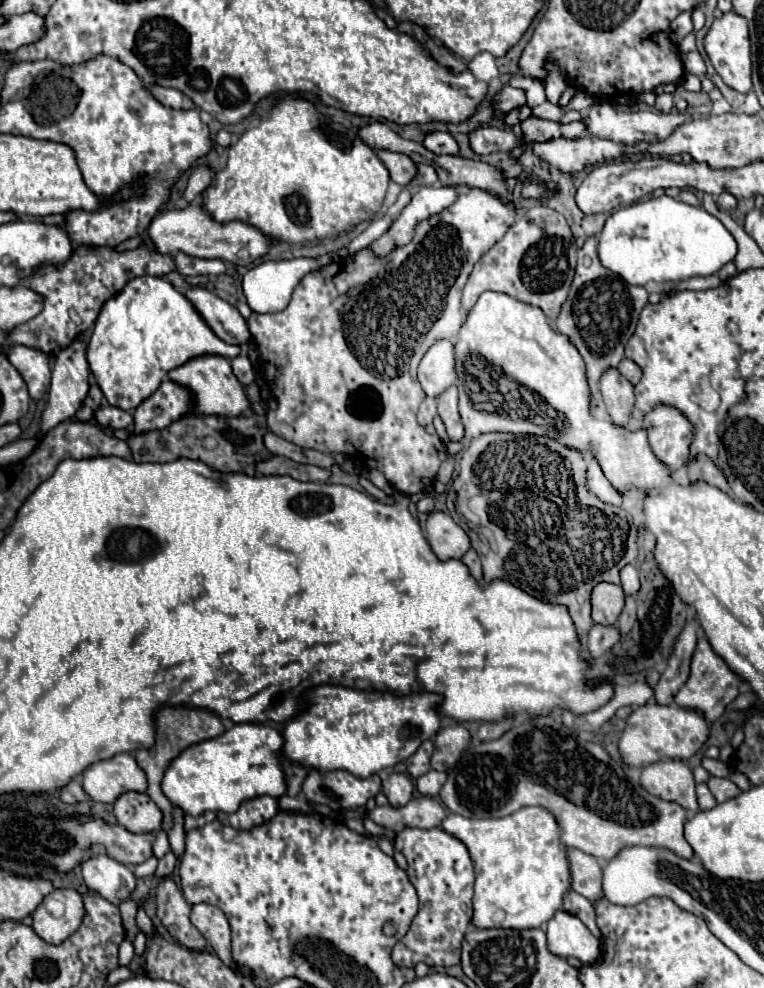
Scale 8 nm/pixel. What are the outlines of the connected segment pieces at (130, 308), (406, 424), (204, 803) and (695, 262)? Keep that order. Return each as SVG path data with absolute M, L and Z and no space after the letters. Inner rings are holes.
M156 276L134 278L106 300L88 344L88 364L100 390L110 406L122 410L134 410L156 392L170 370L206 354L234 358L240 346L220 340L192 302L166 278Z
M464 188L464 192L458 194L458 200L442 210L436 216L430 216L426 220L422 220L422 224L418 224L418 228L414 228L414 240L410 240L410 244L404 244L402 248L394 248L394 252L390 252L390 256L386 256L386 260L378 260L378 256L374 256L374 252L370 252L370 246L358 250L352 256L342 258L338 264L332 262L316 272L306 274L298 288L294 288L294 294L290 298L290 304L282 310L282 312L274 312L274 314L254 314L248 318L248 326L250 326L250 334L258 344L260 356L266 362L264 372L266 372L266 382L272 390L272 394L278 400L278 408L268 412L268 426L274 434L302 446L302 448L314 448L320 452L340 452L344 456L348 456L358 468L370 470L376 468L380 470L386 480L400 492L404 494L416 494L416 492L426 492L432 490L434 486L434 478L436 472L440 468L440 464L446 460L448 452L446 452L446 444L440 440L438 434L428 434L418 422L416 422L416 412L418 406L424 402L426 394L422 392L422 386L418 384L416 378L416 368L422 360L422 356L426 354L426 350L440 338L454 338L458 334L458 328L462 328L462 320L464 314L460 312L460 298L462 298L462 288L466 286L466 280L474 268L474 264L482 258L482 252L486 252L486 248L492 248L498 240L502 240L502 236L506 234L506 230L512 226L516 218L514 206L512 204L504 204L502 200L494 198L492 194L478 190L478 188Z
M234 724L222 736L214 740L200 742L184 750L176 760L172 760L170 768L164 774L162 790L172 800L174 806L180 806L186 814L200 816L208 810L212 812L236 812L242 800L250 800L250 796L274 796L280 798L286 794L286 776L282 776L282 732L264 726L264 724Z
M670 196L650 198L644 202L634 202L630 206L612 212L598 236L598 258L604 268L624 278L632 286L644 286L646 282L680 282L692 276L712 276L724 264L732 262L738 254L738 244L734 236L724 228L724 224L708 214L704 208L694 208L686 202L676 202Z

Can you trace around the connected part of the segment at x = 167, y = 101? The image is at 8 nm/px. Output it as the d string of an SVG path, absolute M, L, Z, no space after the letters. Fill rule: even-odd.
M150 86L150 92L154 94L156 100L160 100L164 106L170 106L170 108L182 108L182 110L188 110L188 108L196 108L196 104L184 94L184 92L178 92L176 88L162 88L162 86Z

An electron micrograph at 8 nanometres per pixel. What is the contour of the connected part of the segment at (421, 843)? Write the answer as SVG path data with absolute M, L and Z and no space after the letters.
M406 828L394 838L394 848L408 860L408 878L418 892L420 910L406 936L394 946L392 960L400 968L414 968L418 962L430 968L460 964L460 942L472 918L474 868L466 846L440 828Z

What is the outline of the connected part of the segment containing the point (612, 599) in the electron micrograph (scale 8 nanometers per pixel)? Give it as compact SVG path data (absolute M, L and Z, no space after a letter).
M600 582L592 590L592 620L594 624L616 624L624 608L622 586Z

